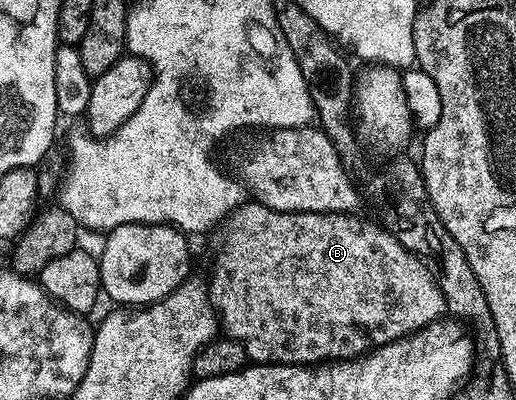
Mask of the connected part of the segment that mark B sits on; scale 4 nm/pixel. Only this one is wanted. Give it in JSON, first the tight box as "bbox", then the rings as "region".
{"bbox":[208,202,446,364],"region":[[[243,202],[240,207],[234,209],[224,221],[224,229],[226,233],[223,234],[222,240],[226,245],[218,252],[218,261],[214,264],[214,273],[208,279],[208,287],[210,289],[210,302],[214,305],[214,311],[217,312],[220,321],[220,328],[229,339],[236,341],[237,344],[242,344],[246,351],[247,357],[255,364],[320,364],[323,362],[333,362],[336,360],[353,360],[365,353],[367,350],[373,349],[380,344],[391,344],[393,340],[399,340],[405,336],[412,335],[413,332],[418,332],[421,328],[426,328],[435,320],[443,319],[446,312],[446,299],[440,290],[440,286],[434,281],[434,276],[426,268],[426,261],[421,260],[419,256],[413,256],[410,251],[398,241],[397,236],[393,231],[386,230],[381,232],[374,224],[369,224],[366,220],[361,220],[361,215],[351,214],[348,212],[277,212],[268,206],[259,204],[257,202]]]}

